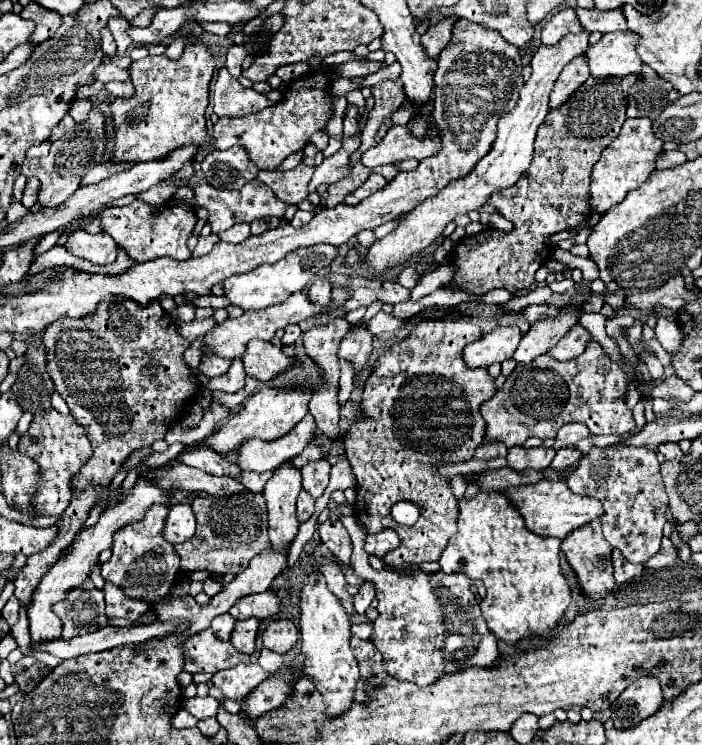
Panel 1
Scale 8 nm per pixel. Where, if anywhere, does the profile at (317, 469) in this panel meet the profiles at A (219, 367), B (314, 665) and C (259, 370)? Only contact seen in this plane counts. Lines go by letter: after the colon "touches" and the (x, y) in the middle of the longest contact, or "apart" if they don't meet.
A: apart
B: apart
C: apart

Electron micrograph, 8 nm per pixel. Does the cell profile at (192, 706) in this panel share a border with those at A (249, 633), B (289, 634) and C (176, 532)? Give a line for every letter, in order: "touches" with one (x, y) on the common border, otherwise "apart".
A: apart
B: apart
C: apart

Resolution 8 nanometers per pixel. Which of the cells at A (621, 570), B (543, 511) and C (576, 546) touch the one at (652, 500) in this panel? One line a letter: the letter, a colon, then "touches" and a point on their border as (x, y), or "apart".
A: touches (626, 558)
B: touches (587, 496)
C: touches (604, 536)

